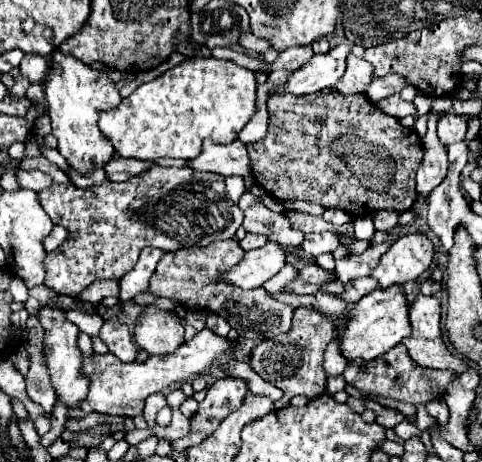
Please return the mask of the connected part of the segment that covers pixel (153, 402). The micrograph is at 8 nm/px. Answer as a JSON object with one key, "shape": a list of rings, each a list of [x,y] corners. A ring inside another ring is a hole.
{"shape":[[[156,393],[150,396],[150,400],[146,402],[146,408],[144,408],[144,418],[148,422],[148,428],[156,428],[156,414],[166,406],[166,398],[164,394]]]}

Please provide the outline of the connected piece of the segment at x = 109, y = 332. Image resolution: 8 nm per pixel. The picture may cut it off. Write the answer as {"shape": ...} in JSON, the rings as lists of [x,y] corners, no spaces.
{"shape":[[[110,318],[104,322],[100,330],[100,338],[108,344],[110,352],[118,356],[124,362],[134,362],[136,360],[136,346],[132,342],[130,330],[126,324],[120,324],[116,318]]]}

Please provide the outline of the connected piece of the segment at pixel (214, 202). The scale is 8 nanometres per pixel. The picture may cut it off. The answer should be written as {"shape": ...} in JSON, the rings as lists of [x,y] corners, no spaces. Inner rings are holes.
{"shape":[[[38,156],[38,158],[24,158],[22,162],[20,162],[20,168],[34,168],[34,170],[42,170],[42,172],[48,172],[50,176],[52,176],[52,186],[48,188],[48,190],[42,190],[40,194],[38,194],[38,198],[40,198],[40,204],[42,204],[42,208],[46,210],[46,214],[52,218],[52,222],[54,224],[62,224],[64,228],[68,228],[68,238],[58,246],[58,250],[52,250],[52,252],[48,252],[46,254],[46,258],[44,258],[44,266],[46,266],[46,280],[44,280],[44,284],[48,286],[48,288],[52,288],[54,292],[58,292],[58,294],[66,294],[66,296],[78,296],[84,288],[88,288],[94,280],[108,280],[108,278],[122,278],[126,272],[130,272],[132,268],[134,268],[134,264],[136,264],[136,260],[138,260],[138,256],[140,256],[140,250],[144,248],[144,246],[154,246],[154,248],[160,248],[160,250],[164,250],[164,252],[174,252],[174,250],[180,250],[180,248],[190,248],[190,246],[208,246],[208,244],[212,244],[212,242],[216,242],[216,240],[228,240],[228,238],[232,238],[234,234],[236,234],[236,230],[240,228],[240,224],[242,224],[242,210],[238,208],[238,200],[240,200],[240,196],[244,194],[244,190],[246,190],[246,184],[244,184],[244,178],[240,178],[240,176],[230,176],[230,178],[222,178],[220,174],[214,174],[214,172],[194,172],[194,168],[162,168],[162,166],[154,166],[154,168],[150,168],[150,170],[146,170],[146,172],[142,172],[142,174],[138,174],[138,176],[132,176],[130,180],[126,180],[126,182],[106,182],[106,184],[100,184],[100,186],[96,186],[96,188],[86,188],[86,190],[82,190],[82,188],[76,188],[70,180],[68,180],[68,176],[56,166],[56,164],[52,164],[50,160],[46,160],[44,156]]]}

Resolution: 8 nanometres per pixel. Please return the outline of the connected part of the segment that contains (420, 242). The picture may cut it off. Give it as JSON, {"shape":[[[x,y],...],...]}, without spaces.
{"shape":[[[424,232],[400,236],[370,274],[380,288],[404,284],[424,274],[434,260],[434,244]]]}

